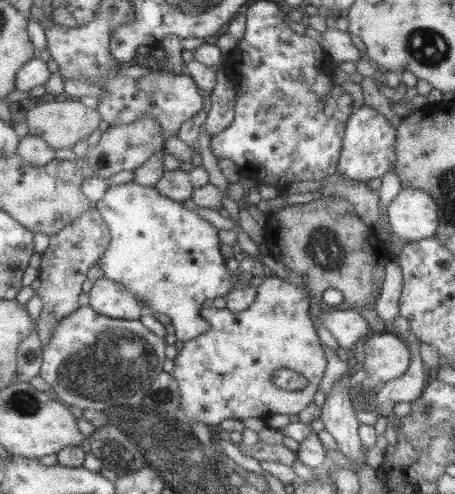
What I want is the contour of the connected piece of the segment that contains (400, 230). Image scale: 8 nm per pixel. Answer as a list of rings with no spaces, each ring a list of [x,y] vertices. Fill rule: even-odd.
[[[402,188],[387,205],[387,219],[402,242],[434,237],[438,226],[435,202],[420,188]]]

